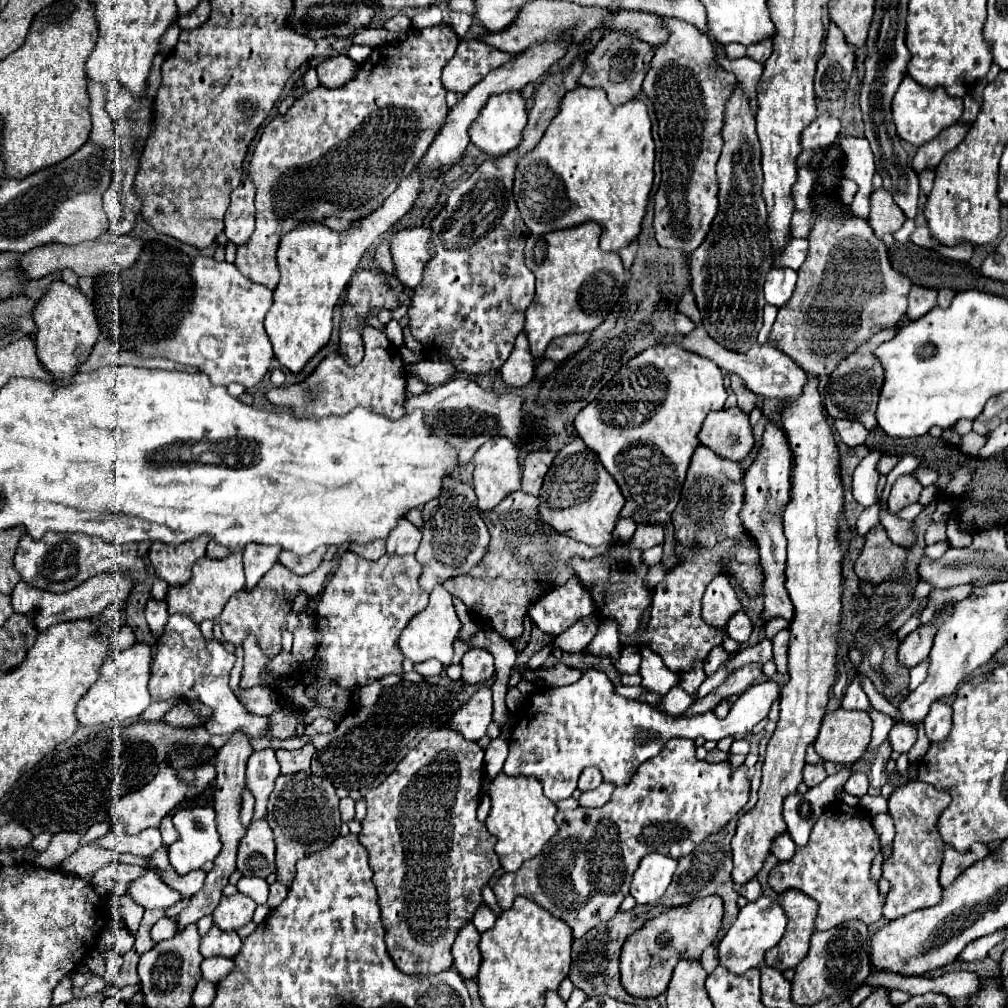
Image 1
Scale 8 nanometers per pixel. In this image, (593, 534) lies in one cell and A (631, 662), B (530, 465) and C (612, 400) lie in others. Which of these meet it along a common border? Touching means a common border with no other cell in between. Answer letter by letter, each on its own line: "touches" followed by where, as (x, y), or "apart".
A: apart
B: touches (546, 474)
C: touches (606, 471)

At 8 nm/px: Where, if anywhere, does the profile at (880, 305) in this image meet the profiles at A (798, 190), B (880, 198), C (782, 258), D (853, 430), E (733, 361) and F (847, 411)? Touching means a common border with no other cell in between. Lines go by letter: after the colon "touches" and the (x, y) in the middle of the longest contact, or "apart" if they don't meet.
A: touches (812, 187)
B: touches (872, 229)
C: touches (807, 254)
D: apart
E: touches (788, 357)
F: touches (861, 345)

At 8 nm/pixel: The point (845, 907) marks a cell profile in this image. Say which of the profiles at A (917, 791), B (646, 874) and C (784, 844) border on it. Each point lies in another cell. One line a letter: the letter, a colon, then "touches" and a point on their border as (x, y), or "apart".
A: touches (882, 906)
B: apart
C: touches (790, 858)

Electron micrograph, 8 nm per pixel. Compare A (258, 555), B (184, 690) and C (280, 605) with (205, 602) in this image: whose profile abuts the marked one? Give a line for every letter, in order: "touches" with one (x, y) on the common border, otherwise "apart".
A: touches (243, 568)
B: touches (191, 619)
C: touches (226, 603)

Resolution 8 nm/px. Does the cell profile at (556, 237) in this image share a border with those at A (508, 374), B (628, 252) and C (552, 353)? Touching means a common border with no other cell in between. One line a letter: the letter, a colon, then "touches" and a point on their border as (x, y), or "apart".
A: touches (529, 346)
B: touches (622, 262)
C: touches (562, 335)

